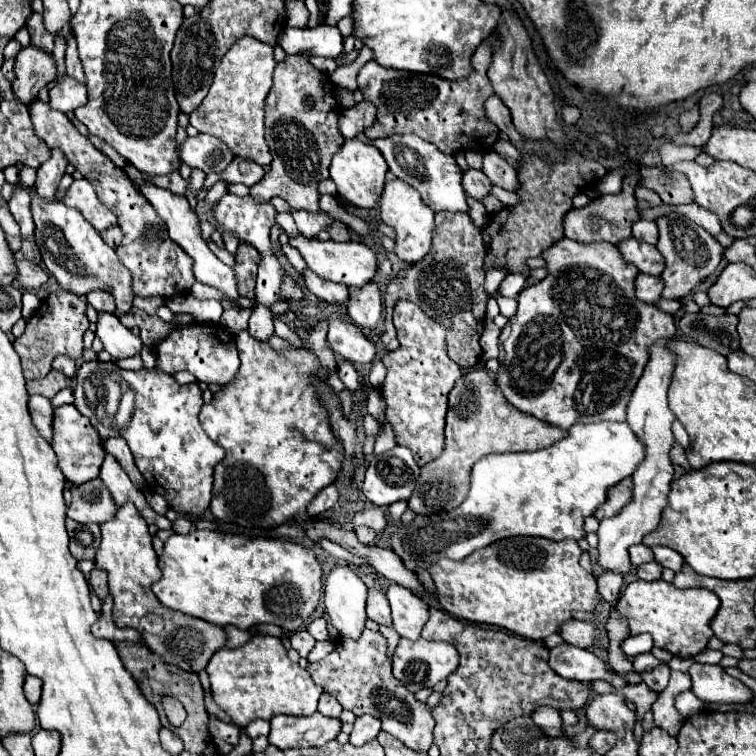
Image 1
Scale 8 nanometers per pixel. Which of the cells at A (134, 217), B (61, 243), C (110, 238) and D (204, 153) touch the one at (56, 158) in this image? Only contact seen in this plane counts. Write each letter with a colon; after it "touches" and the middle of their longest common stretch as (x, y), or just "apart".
A: touches (63, 153)
B: touches (39, 197)
C: apart
D: apart

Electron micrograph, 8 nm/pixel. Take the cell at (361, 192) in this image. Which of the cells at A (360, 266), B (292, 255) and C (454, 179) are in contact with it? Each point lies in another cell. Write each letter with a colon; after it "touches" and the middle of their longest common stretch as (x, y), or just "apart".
A: apart
B: apart
C: touches (382, 155)

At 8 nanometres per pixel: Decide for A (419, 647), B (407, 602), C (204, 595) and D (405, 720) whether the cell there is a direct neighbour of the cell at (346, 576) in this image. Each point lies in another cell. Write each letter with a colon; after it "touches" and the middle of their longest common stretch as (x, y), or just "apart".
A: apart
B: apart
C: touches (323, 588)
D: touches (352, 639)

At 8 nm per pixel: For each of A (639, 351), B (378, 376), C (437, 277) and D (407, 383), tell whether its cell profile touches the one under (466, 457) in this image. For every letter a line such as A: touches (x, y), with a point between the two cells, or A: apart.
A: touches (523, 411)
B: apart
C: touches (470, 368)
D: touches (445, 422)

